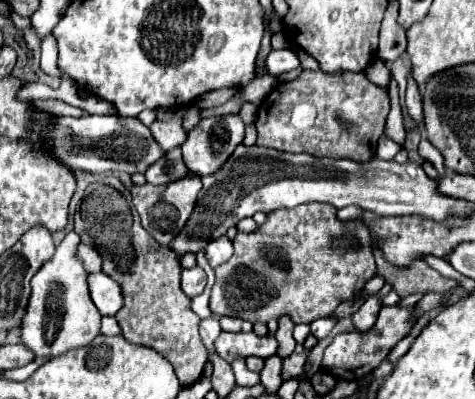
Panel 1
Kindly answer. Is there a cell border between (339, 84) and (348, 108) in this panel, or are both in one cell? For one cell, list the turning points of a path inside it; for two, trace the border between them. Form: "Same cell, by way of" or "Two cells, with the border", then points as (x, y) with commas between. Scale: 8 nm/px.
Same cell, by way of (338, 107)

